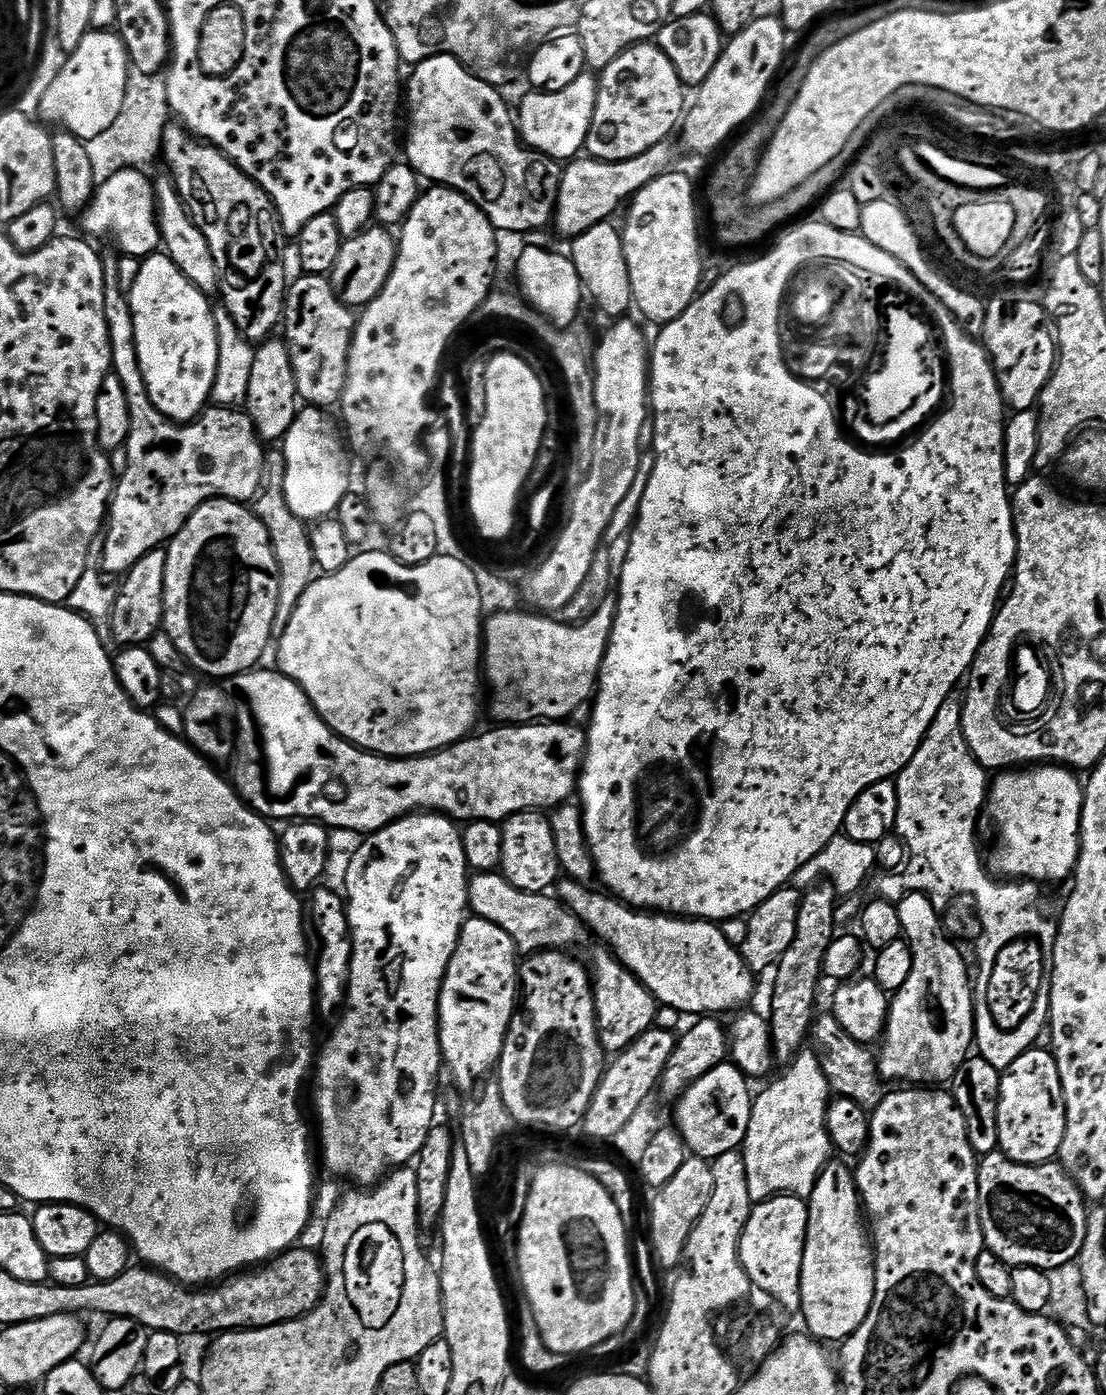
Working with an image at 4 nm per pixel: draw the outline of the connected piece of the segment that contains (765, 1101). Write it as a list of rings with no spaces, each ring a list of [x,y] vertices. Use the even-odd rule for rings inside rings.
[[[801,1050],[795,1053],[789,1060],[792,1061],[789,1062],[788,1069],[786,1069],[769,1088],[764,1088],[761,1092],[758,1092],[758,1095],[752,1101],[750,1126],[746,1130],[746,1138],[742,1145],[742,1151],[744,1153],[744,1161],[746,1162],[746,1182],[750,1185],[750,1198],[753,1202],[769,1200],[771,1196],[799,1196],[801,1198],[811,1196],[814,1186],[822,1174],[822,1170],[830,1163],[834,1156],[832,1139],[826,1130],[826,1114],[828,1113],[828,1106],[830,1103],[830,1089],[826,1074],[822,1072],[822,1062],[818,1062],[815,1051],[812,1050]]]

